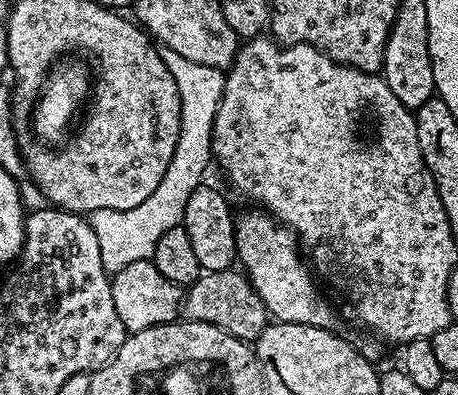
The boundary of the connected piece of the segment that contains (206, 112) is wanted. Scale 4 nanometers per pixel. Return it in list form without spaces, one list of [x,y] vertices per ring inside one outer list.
[[[160,48],[163,65],[175,77],[175,85],[179,85],[179,105],[181,106],[181,132],[175,153],[171,157],[171,165],[167,165],[167,173],[163,173],[163,181],[155,188],[155,193],[143,201],[143,205],[135,205],[135,209],[99,209],[88,216],[89,224],[99,237],[99,253],[103,259],[105,270],[116,273],[127,265],[144,259],[152,260],[155,245],[159,245],[159,237],[167,233],[167,229],[178,226],[184,220],[187,201],[196,187],[202,186],[205,170],[211,167],[213,154],[213,126],[215,113],[219,109],[219,101],[223,97],[226,72],[220,67],[199,65],[199,61],[187,61],[187,57],[179,57],[175,49]]]

